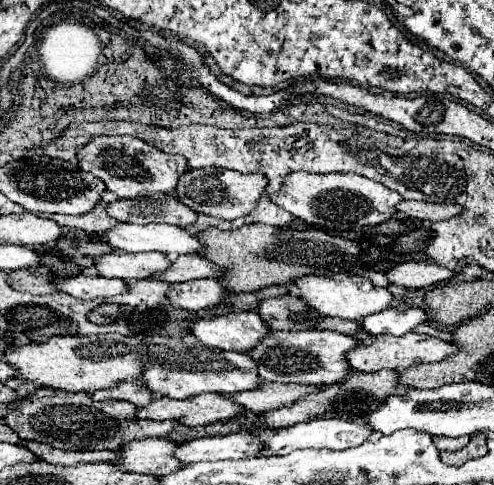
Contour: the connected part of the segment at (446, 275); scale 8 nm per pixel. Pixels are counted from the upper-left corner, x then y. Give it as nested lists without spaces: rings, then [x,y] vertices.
[[[403,262],[387,270],[385,276],[391,284],[399,284],[405,288],[429,288],[439,282],[451,280],[455,274],[449,268],[429,262]]]

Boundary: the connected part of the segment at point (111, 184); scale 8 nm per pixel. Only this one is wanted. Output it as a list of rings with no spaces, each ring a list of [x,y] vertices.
[[[95,136],[83,144],[77,152],[79,168],[95,174],[109,192],[119,198],[149,196],[155,192],[171,192],[177,186],[177,178],[189,170],[187,162],[179,154],[165,154],[157,148],[133,138],[133,136]]]

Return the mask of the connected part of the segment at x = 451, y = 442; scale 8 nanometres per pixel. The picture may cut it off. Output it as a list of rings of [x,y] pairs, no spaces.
[[[441,436],[441,438],[433,438],[433,442],[435,442],[439,452],[443,452],[443,450],[461,450],[463,446],[467,446],[469,436],[459,436],[459,438],[443,438]]]

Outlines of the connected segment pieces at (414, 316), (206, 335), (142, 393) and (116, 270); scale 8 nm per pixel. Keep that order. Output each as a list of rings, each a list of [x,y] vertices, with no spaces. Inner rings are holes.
[[[397,306],[397,308],[381,310],[377,314],[369,314],[369,318],[361,318],[359,326],[371,336],[379,336],[379,334],[403,336],[423,322],[427,322],[427,314],[421,308]]]
[[[231,312],[225,316],[199,318],[189,330],[205,346],[233,352],[251,350],[269,332],[257,312]]]
[[[129,380],[129,382],[119,382],[117,386],[111,386],[109,390],[95,390],[91,394],[93,400],[107,400],[107,398],[115,398],[115,400],[125,400],[135,404],[137,408],[143,408],[151,402],[151,394],[145,386],[137,384],[137,380]]]
[[[111,252],[97,256],[95,268],[97,274],[107,278],[121,278],[121,280],[143,280],[153,276],[155,272],[167,270],[171,264],[161,252]]]

